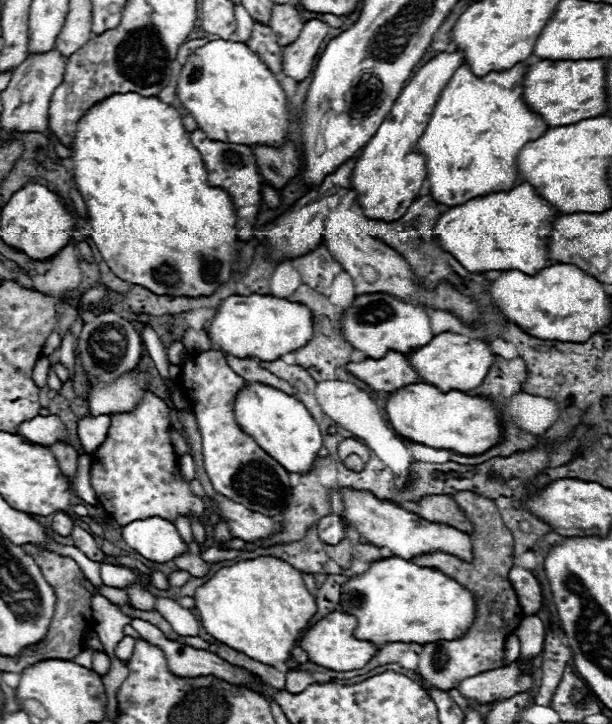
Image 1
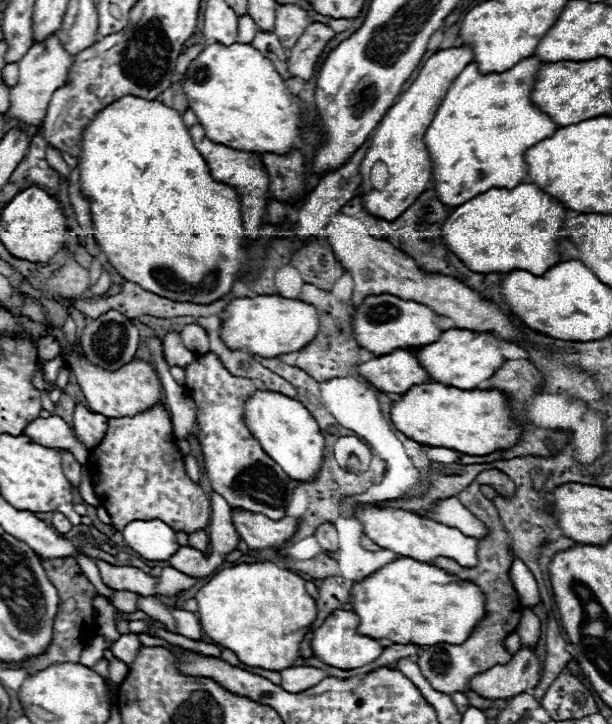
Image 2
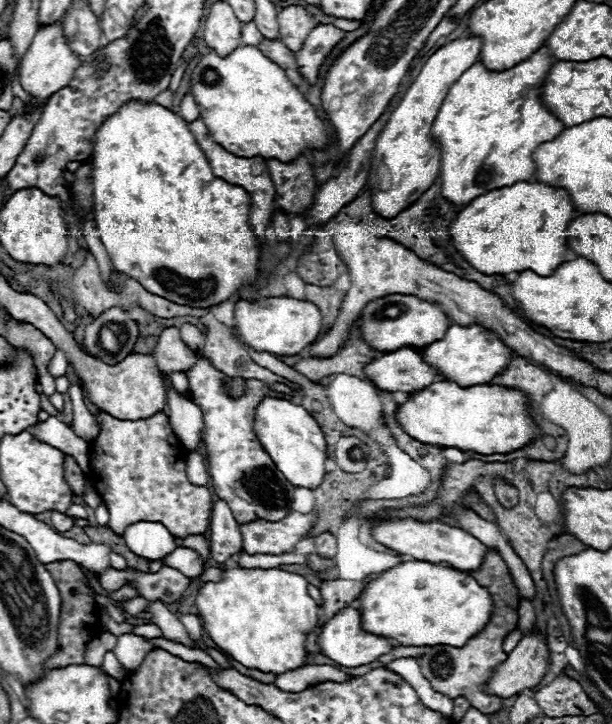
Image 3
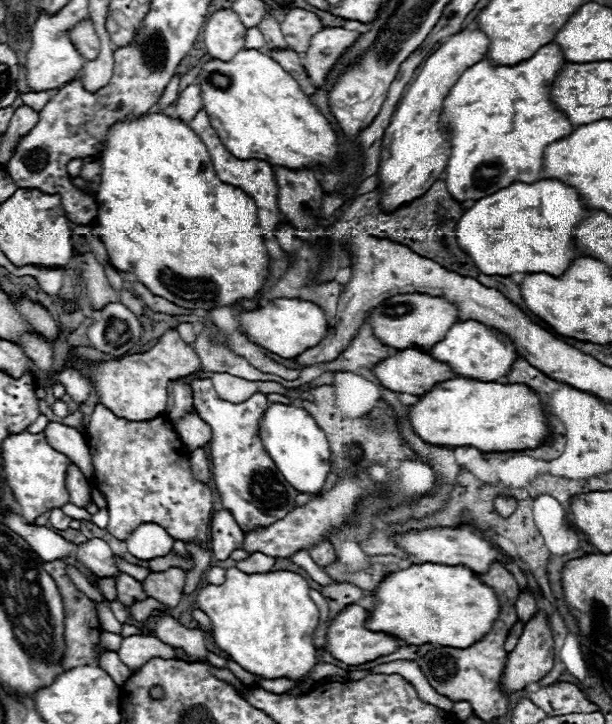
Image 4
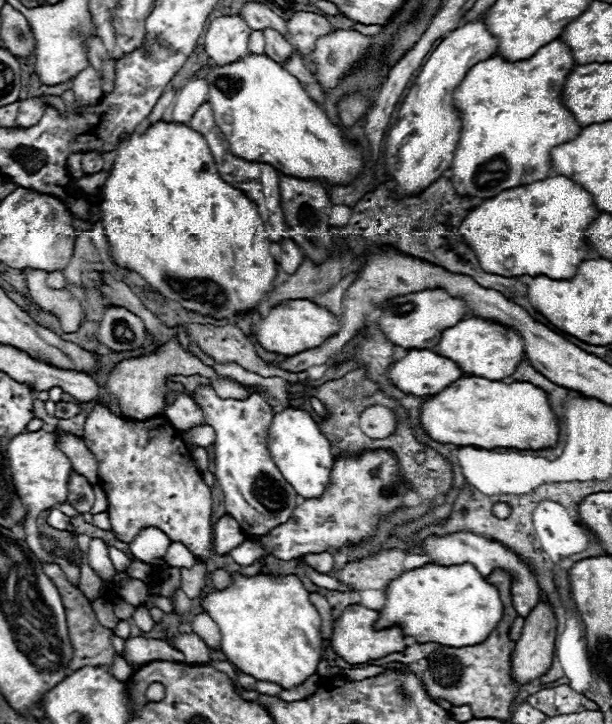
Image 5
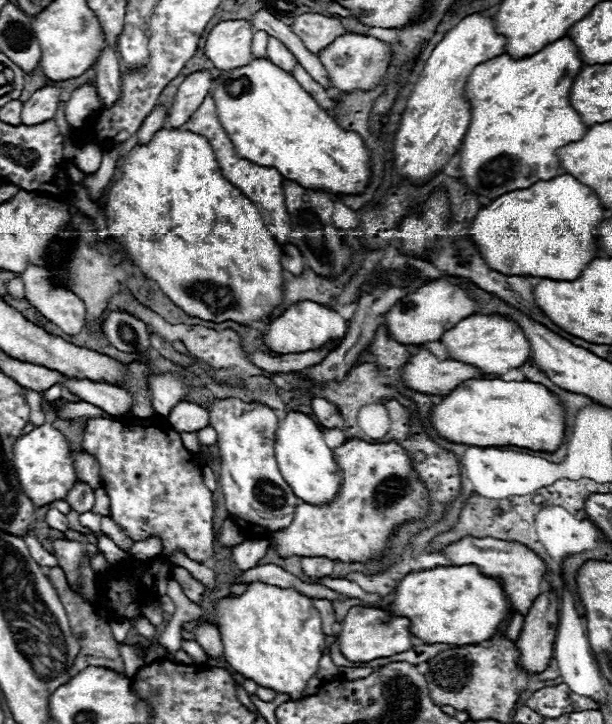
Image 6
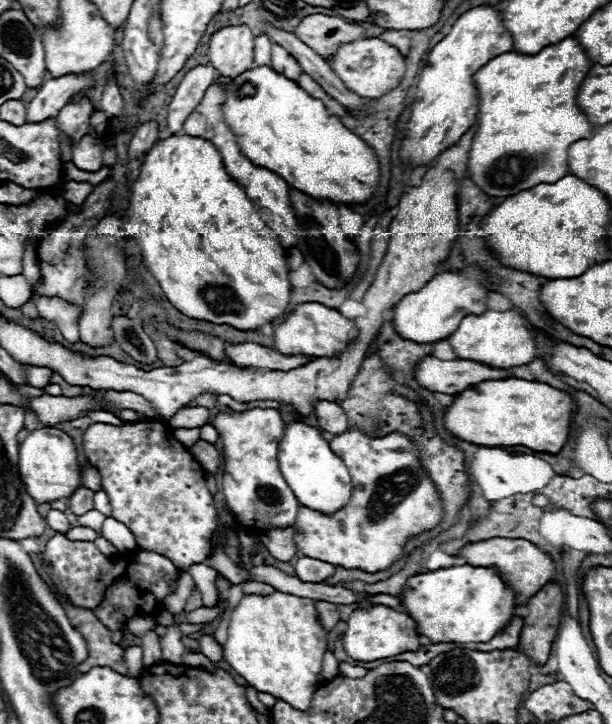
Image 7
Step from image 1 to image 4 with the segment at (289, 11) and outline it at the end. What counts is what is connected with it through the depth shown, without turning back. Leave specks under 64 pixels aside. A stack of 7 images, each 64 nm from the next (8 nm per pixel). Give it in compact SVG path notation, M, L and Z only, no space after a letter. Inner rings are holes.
M298 8L298 10L290 10L290 14L286 14L282 18L280 28L282 28L282 34L284 34L290 50L302 54L308 50L312 36L316 32L324 30L324 24L316 14Z

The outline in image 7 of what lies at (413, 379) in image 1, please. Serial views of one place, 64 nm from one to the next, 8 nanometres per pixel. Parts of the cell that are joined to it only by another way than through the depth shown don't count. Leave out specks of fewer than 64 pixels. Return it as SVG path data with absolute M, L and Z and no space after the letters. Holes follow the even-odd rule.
M424 358L418 364L418 370L414 370L414 376L420 386L432 392L458 394L486 380L504 380L508 376L508 370L492 368L474 360Z

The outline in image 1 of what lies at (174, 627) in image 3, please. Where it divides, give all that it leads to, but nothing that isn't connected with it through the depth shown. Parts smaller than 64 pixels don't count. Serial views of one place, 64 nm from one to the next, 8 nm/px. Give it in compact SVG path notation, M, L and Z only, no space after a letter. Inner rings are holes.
M136 584L136 586L128 586L126 590L128 590L128 594L130 594L130 602L132 602L134 608L146 610L146 612L156 610L156 598L154 598L148 590L142 590L138 584Z

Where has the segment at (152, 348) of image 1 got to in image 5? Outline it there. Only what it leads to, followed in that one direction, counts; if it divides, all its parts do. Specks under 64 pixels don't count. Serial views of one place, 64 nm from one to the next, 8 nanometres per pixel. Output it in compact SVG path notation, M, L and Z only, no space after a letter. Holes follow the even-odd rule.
M208 424L196 426L196 428L186 430L186 432L180 432L180 434L182 434L182 438L184 438L186 442L192 442L192 444L202 446L202 448L210 446L210 444L216 440L216 434L214 434L214 430L212 430Z

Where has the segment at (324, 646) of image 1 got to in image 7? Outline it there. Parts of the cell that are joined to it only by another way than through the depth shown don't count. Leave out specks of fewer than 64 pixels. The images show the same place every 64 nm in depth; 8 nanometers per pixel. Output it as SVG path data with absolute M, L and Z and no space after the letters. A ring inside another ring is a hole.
M382 604L354 610L348 618L348 630L342 636L342 644L348 656L362 662L390 658L404 652L416 652L422 648L420 634L416 632L416 622L406 612L398 612Z

